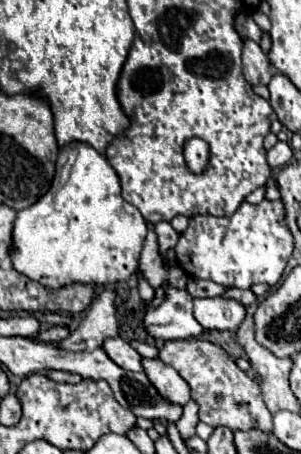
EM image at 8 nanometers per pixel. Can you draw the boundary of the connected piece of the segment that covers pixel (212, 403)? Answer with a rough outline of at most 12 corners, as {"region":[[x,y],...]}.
{"region":[[167,340],[159,360],[199,420],[271,432],[261,388],[217,344]]}

